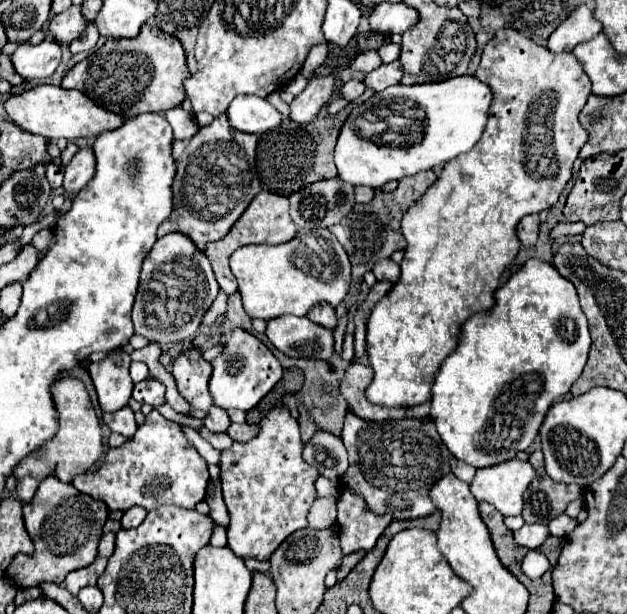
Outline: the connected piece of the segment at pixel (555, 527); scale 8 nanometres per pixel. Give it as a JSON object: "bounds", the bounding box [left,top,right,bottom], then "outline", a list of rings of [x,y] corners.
{"bounds":[548,514,578,536],"outline":[[[566,514],[554,518],[554,522],[548,522],[548,528],[550,528],[552,536],[568,536],[576,526],[578,526],[578,520],[570,518]]]}

